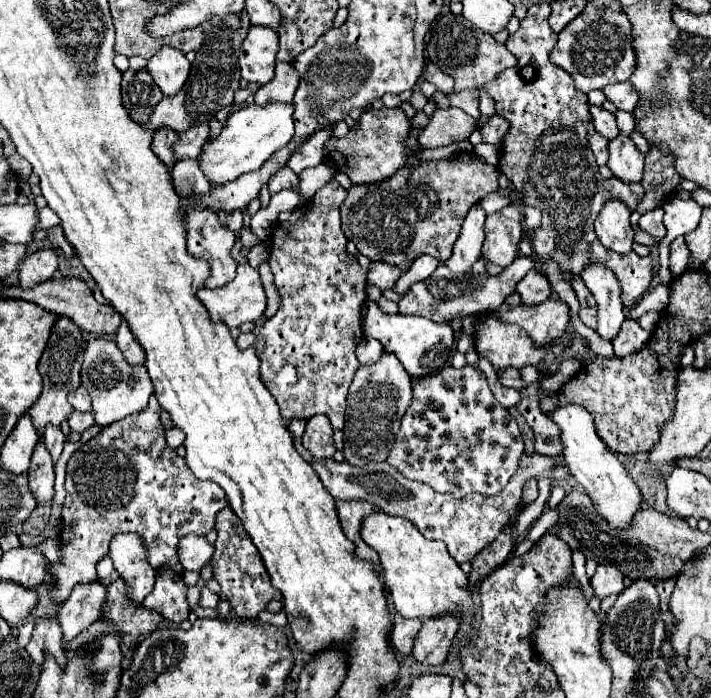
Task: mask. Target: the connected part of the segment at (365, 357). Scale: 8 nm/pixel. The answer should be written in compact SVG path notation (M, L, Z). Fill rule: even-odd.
M366 336L358 348L356 348L356 356L360 364L372 364L382 356L382 344L370 336Z

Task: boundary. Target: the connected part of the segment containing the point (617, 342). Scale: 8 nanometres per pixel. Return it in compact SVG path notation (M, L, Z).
M626 318L624 324L620 326L620 332L612 340L614 354L616 356L624 356L624 354L636 352L636 350L640 350L648 342L648 338L650 338L650 332L642 330L636 320Z

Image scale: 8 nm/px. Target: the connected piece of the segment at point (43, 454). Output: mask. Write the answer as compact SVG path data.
M38 444L34 450L28 480L36 504L46 504L54 498L54 464L44 444Z

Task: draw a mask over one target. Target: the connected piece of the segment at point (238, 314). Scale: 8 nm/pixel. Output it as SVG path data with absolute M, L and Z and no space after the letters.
M238 264L238 270L236 270L236 278L232 282L228 282L226 286L222 288L200 288L196 292L196 298L204 304L204 308L208 310L210 314L210 322L216 324L216 322L224 322L228 328L238 328L240 324L244 322L254 322L258 320L264 310L266 310L266 294L264 294L264 288L260 284L260 274L256 268L252 268L250 264Z

